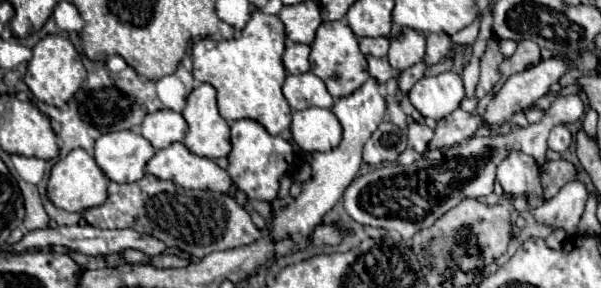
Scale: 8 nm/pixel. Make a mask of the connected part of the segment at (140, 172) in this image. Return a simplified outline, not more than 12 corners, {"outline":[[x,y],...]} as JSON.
{"outline":[[133,131],[105,133],[95,161],[115,183],[143,179],[155,155]]}

